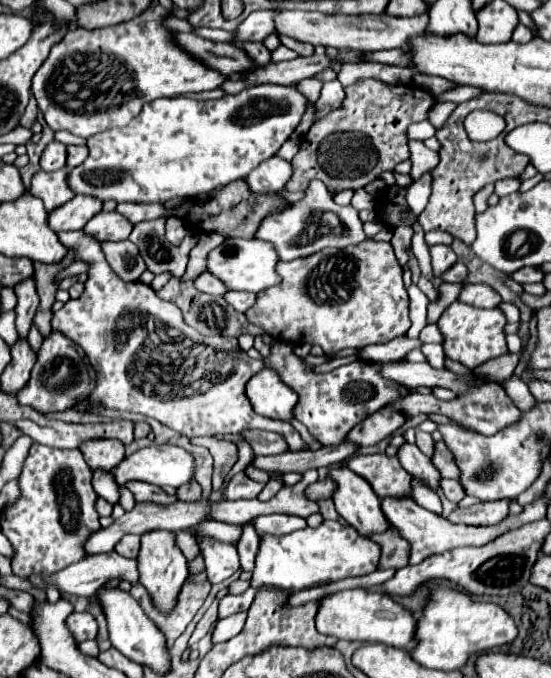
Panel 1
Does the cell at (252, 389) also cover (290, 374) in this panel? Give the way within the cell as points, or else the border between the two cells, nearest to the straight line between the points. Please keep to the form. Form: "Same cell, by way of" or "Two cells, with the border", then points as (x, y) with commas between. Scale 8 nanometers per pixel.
Two cells, with the border (265, 368), (273, 369), (278, 374), (278, 377), (286, 385), (293, 387), (294, 391), (298, 394), (299, 399), (294, 409), (295, 418)

